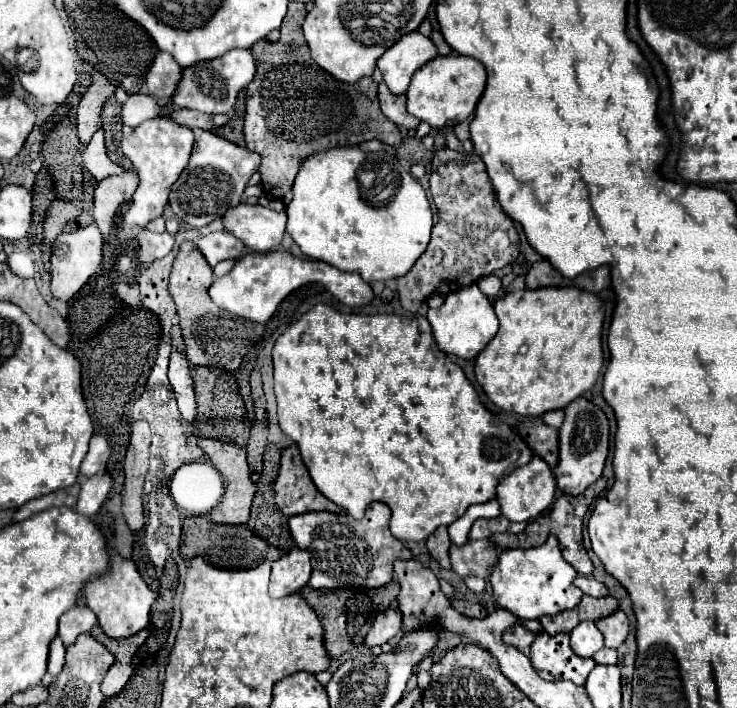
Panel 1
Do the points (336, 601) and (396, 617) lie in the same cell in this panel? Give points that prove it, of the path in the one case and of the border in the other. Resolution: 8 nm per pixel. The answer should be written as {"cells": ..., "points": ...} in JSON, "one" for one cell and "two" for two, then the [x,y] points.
{"cells":"two","points":[[363,644],[368,630],[372,627],[374,618],[382,610],[390,607]]}

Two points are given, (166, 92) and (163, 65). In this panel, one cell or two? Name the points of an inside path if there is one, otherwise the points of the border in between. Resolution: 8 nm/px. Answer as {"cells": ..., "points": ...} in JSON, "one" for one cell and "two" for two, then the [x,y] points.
{"cells":"one","points":[[165,78]]}

